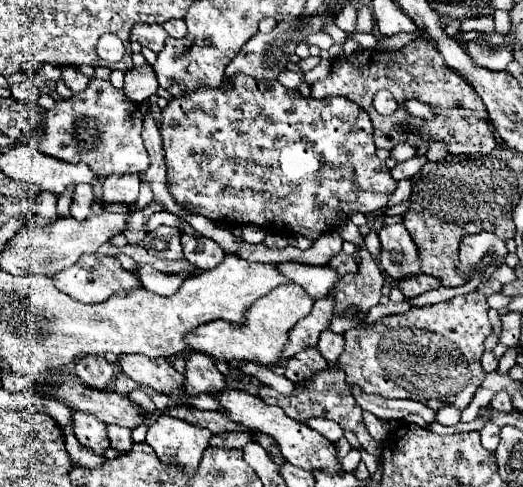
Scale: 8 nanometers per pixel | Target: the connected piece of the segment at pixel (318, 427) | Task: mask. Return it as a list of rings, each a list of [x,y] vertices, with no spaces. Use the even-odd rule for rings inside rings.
[[[312,417],[312,419],[308,419],[306,425],[310,429],[314,429],[314,431],[318,431],[320,435],[324,435],[326,439],[330,439],[332,443],[336,443],[342,437],[342,427],[338,423],[334,423],[334,421],[320,419],[320,417]]]

